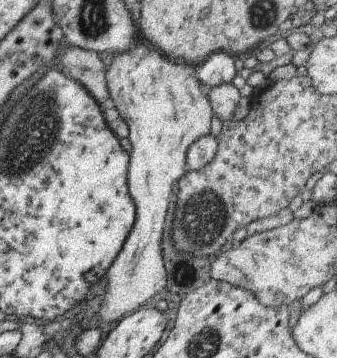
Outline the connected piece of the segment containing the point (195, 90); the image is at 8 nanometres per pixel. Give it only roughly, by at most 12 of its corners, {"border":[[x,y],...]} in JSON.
{"border":[[134,41],[106,67],[135,221],[91,327],[162,291],[164,217],[213,112],[192,65]]}

